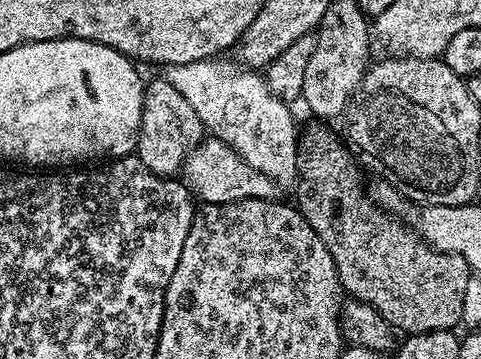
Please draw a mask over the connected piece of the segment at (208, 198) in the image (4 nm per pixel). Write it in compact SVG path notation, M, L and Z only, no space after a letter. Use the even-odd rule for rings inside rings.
M215 136L205 137L204 141L188 155L182 167L182 174L191 193L204 204L241 202L247 198L272 200L277 197L276 193L278 193L278 187L272 179L267 178L262 172L250 168L250 164L243 162L234 150L231 150L228 145Z

